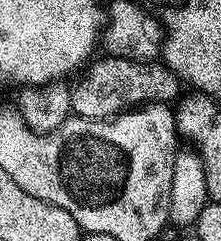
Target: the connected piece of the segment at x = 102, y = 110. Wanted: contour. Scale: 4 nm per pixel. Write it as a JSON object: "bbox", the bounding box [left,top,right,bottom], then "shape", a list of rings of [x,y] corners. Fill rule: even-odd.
{"bbox":[70,56,181,120],"shape":[[[103,56],[77,85],[70,87],[71,113],[76,118],[114,120],[149,102],[174,103],[180,97],[181,79],[162,61],[138,62]]]}

